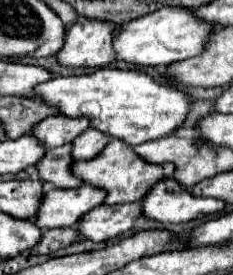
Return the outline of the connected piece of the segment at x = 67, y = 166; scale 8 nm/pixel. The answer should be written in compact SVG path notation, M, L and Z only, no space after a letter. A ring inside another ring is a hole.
M71 143L55 147L55 149L47 149L43 161L39 161L37 165L41 181L53 183L55 187L63 187L63 189L83 185L83 181L79 181L79 177L73 175L71 167L73 167Z

